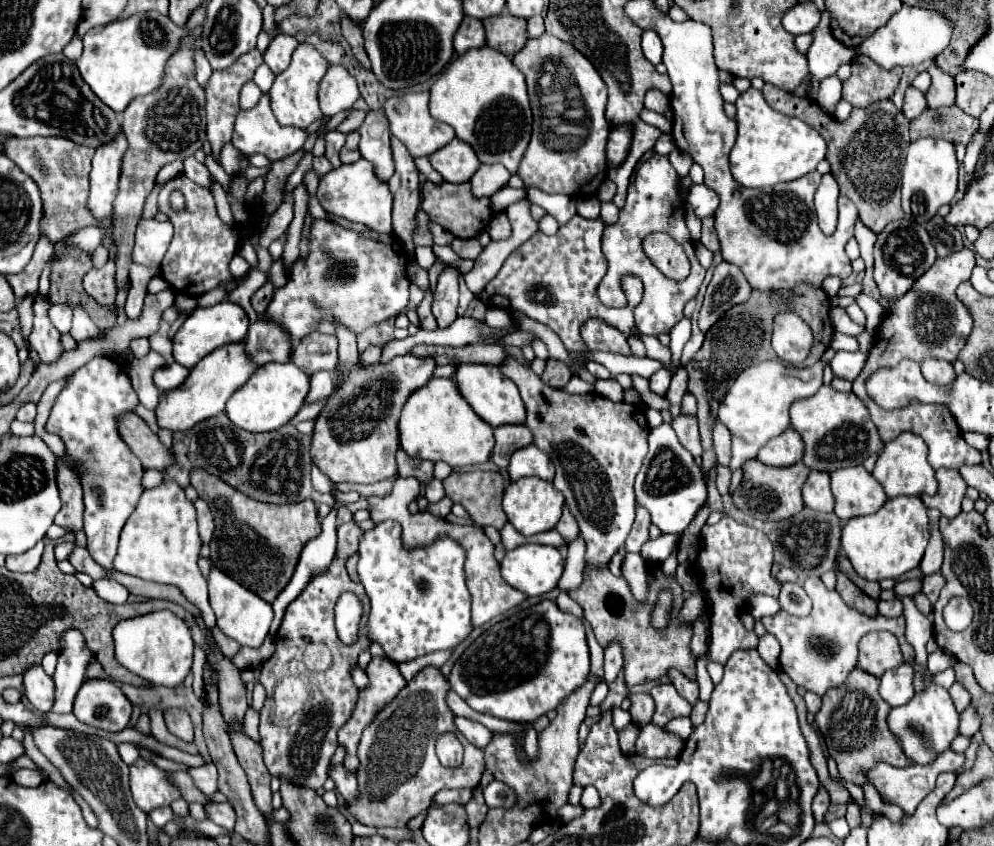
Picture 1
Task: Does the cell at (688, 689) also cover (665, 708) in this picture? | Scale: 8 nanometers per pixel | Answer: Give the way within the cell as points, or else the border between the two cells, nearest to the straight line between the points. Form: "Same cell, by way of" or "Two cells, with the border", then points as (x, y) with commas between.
Two cells, with the border (667, 680), (670, 681), (672, 685), (674, 685), (676, 691), (678, 691), (681, 697), (686, 699), (686, 701), (693, 706)

